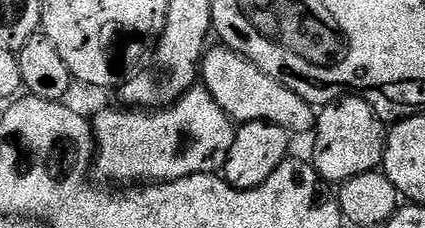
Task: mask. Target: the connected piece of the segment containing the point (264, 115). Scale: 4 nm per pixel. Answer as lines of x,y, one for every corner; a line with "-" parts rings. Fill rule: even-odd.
223,46
209,47
202,57
198,69
202,86
222,106
222,110
237,125
250,122
266,122
282,126
285,132
311,133
316,127
317,109
307,104
294,90
282,86
282,82
274,82
270,74
262,74
258,66
254,66
237,52
232,52

